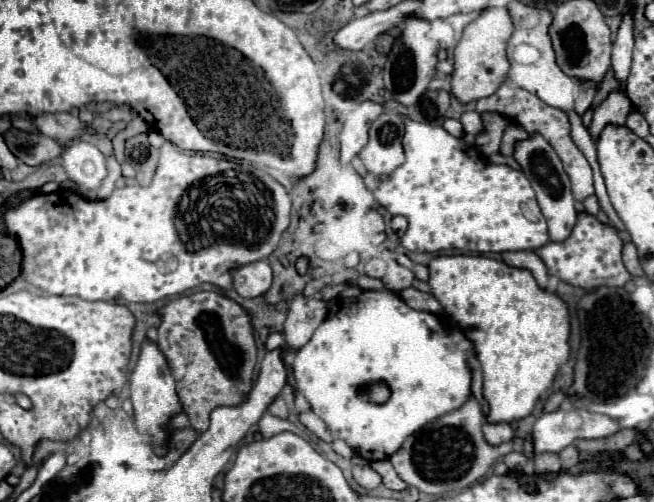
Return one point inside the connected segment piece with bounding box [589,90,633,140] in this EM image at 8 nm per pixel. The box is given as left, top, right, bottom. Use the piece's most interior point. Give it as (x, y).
(615, 108)

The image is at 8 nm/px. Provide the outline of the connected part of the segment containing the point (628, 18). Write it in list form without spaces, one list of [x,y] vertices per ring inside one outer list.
[[[635,6],[629,8],[629,12],[623,16],[623,22],[619,26],[617,38],[613,42],[613,58],[611,58],[611,66],[615,70],[615,76],[619,80],[627,80],[629,76],[629,66],[631,66],[631,52],[633,52],[633,10]]]

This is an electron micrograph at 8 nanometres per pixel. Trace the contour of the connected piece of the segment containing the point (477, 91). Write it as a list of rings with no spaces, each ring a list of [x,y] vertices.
[[[483,10],[471,24],[465,26],[463,36],[455,48],[455,68],[451,74],[451,92],[463,102],[475,102],[497,92],[497,88],[507,80],[509,60],[507,60],[507,40],[513,32],[513,20],[509,10]]]

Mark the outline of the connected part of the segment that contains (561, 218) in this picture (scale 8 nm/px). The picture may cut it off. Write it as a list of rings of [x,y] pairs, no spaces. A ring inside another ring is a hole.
[[[539,134],[531,136],[525,142],[519,142],[513,156],[521,164],[523,174],[527,176],[527,180],[531,182],[531,186],[533,186],[533,190],[537,194],[539,208],[541,208],[543,216],[547,218],[547,224],[549,224],[549,238],[553,242],[567,240],[567,236],[571,236],[571,230],[575,226],[577,210],[575,210],[575,200],[571,196],[571,188],[569,188],[569,176],[565,174],[559,156],[549,146],[549,142]]]

